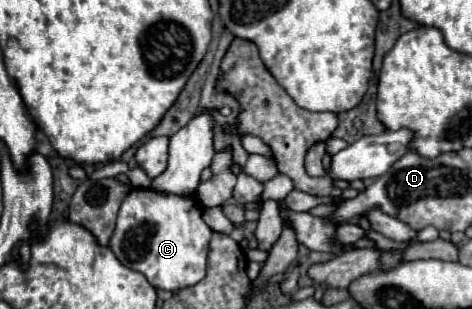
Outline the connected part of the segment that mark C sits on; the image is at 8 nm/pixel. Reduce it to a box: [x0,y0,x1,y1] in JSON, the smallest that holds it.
[110,187,212,291]

